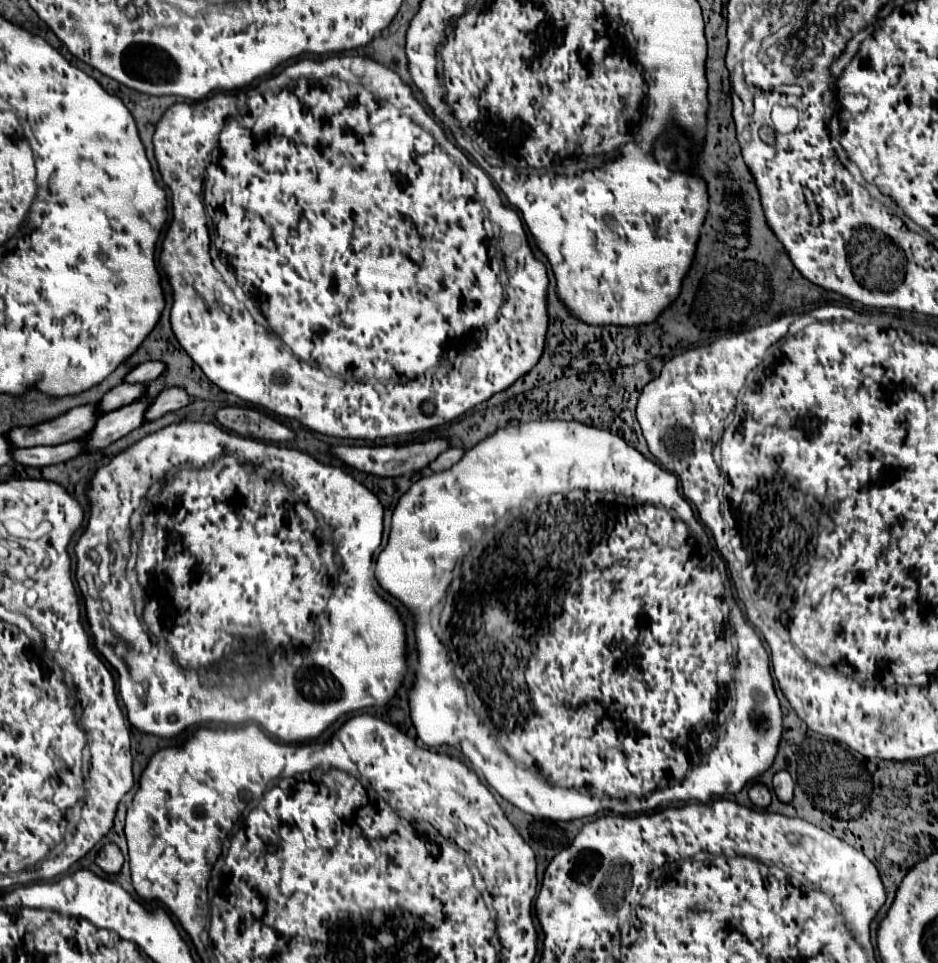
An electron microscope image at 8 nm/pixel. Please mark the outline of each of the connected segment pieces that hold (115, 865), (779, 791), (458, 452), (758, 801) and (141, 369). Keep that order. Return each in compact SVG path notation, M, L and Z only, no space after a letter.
M106 843L96 855L96 865L104 873L110 873L110 875L118 873L122 869L122 863L124 863L124 857L122 857L120 849L114 843Z
M778 771L774 775L774 793L782 803L790 803L794 797L794 783L786 771Z
M446 449L444 453L440 453L430 465L428 465L428 469L430 471L434 471L434 473L438 473L438 471L444 471L444 469L448 469L448 467L452 467L456 461L460 461L460 457L464 455L464 451L462 449Z
M754 785L750 791L750 801L756 805L756 807L768 807L770 805L770 791L766 789L766 785Z
M146 361L138 367L134 367L126 377L124 377L124 383L150 383L154 379L160 377L160 373L164 371L164 363L160 361Z

